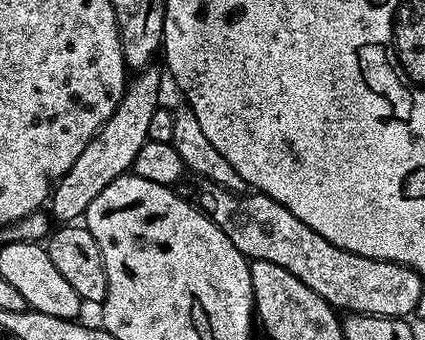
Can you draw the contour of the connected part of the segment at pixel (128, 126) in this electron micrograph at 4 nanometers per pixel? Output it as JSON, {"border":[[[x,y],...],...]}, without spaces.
{"border":[[[148,69],[142,72],[133,82],[132,80],[129,82],[124,93],[120,96],[120,101],[116,105],[111,119],[92,137],[82,159],[76,165],[75,173],[67,182],[67,185],[69,184],[68,201],[72,205],[56,205],[53,209],[50,209],[51,216],[55,220],[57,217],[60,223],[79,222],[89,205],[93,205],[103,193],[108,192],[125,180],[138,151],[142,151],[142,147],[149,142],[148,128],[150,121],[160,107],[158,99],[161,83],[160,73],[156,69]]]}

